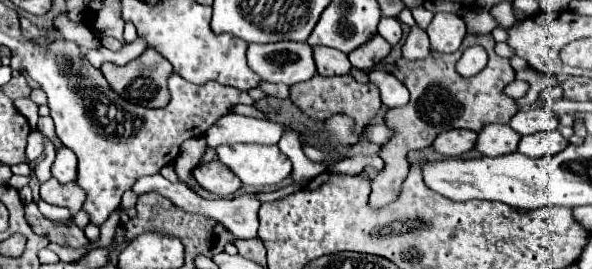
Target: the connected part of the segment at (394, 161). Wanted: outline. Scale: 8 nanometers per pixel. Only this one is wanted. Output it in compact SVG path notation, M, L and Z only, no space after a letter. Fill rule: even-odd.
M467 34L463 44L453 54L443 54L437 50L431 50L427 58L423 60L407 60L399 58L395 62L395 70L391 72L397 80L401 80L407 90L411 92L411 100L401 108L389 108L385 114L387 128L393 130L393 136L387 144L381 146L379 156L385 162L385 168L377 174L375 180L371 180L373 192L369 196L369 204L379 208L395 200L399 194L399 188L407 176L407 152L409 148L421 148L431 146L431 142L445 130L451 128L465 128L473 132L481 132L487 124L509 124L509 120L519 112L519 106L513 98L505 94L505 86L515 80L515 70L507 58L499 58L493 50L495 40L491 34ZM479 44L487 50L489 62L487 68L471 78L463 78L455 72L455 64L461 58L463 50Z

